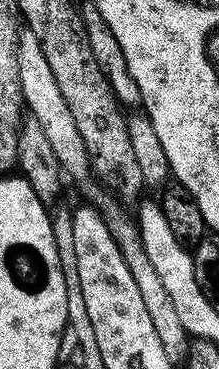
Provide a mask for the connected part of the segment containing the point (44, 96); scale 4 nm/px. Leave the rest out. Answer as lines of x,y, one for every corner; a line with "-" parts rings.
19,30
16,61
20,69
22,101
25,110
34,115
44,128
44,134
48,137
52,150
56,152
56,161
60,161
63,172
69,178
70,175
74,179
89,176
91,169
88,149
84,149
84,140
80,137
80,129
76,129
76,120
73,119
72,112
68,110
68,105
64,105
64,96
60,93
60,88
56,86
56,77
52,77
52,68
48,66
48,61
44,58
40,41
36,41
36,36
31,31

